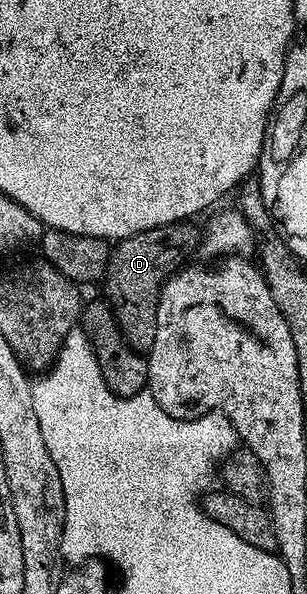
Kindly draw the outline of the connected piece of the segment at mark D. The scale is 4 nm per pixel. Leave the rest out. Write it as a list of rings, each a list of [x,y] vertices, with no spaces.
[[[197,222],[169,223],[155,231],[141,231],[121,240],[110,252],[104,276],[104,299],[114,310],[122,336],[133,351],[149,353],[152,341],[156,341],[159,290],[175,270],[174,263],[181,264],[181,259],[196,251],[202,242],[203,232],[194,223]]]

